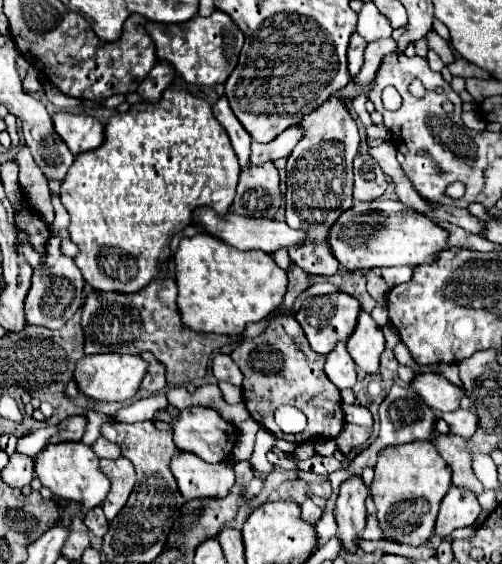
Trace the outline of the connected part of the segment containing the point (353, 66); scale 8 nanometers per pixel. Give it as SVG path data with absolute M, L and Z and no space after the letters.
M359 33L351 35L347 49L348 70L351 73L351 77L357 75L357 71L360 71L364 63L363 55L366 45L366 42Z

